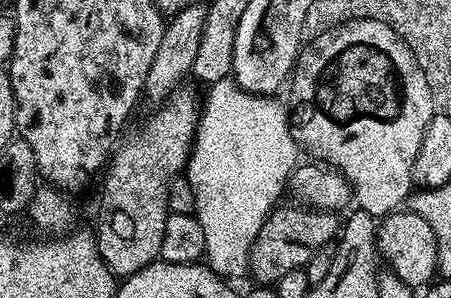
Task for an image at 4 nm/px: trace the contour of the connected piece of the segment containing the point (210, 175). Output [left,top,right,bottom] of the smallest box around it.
[184,78,300,278]

